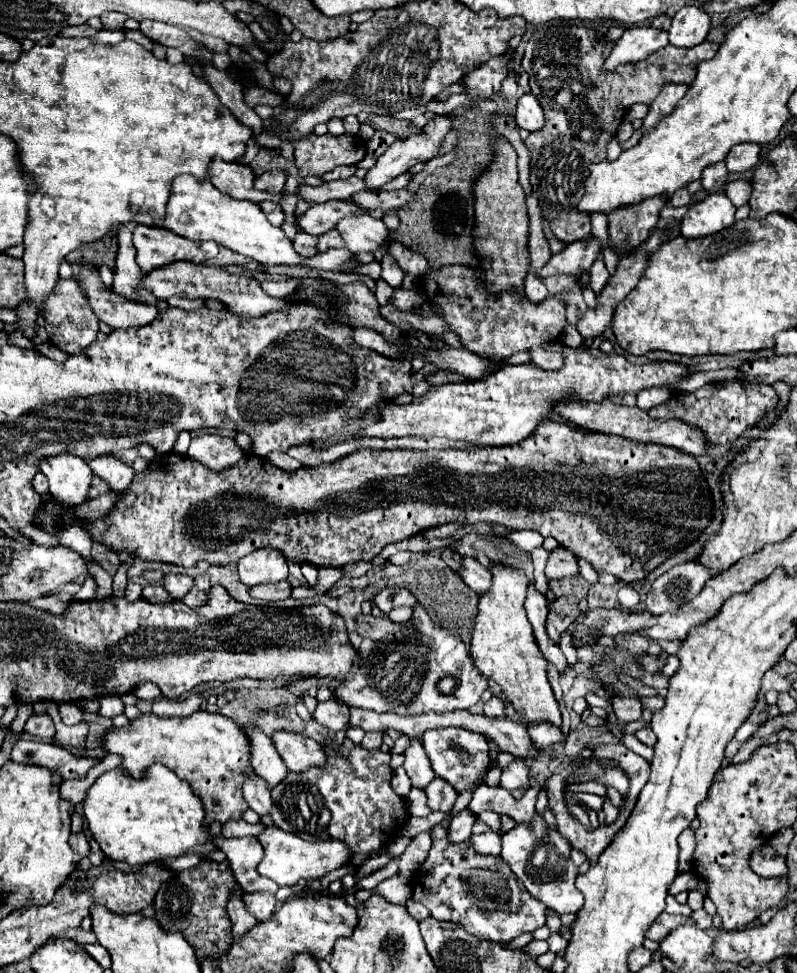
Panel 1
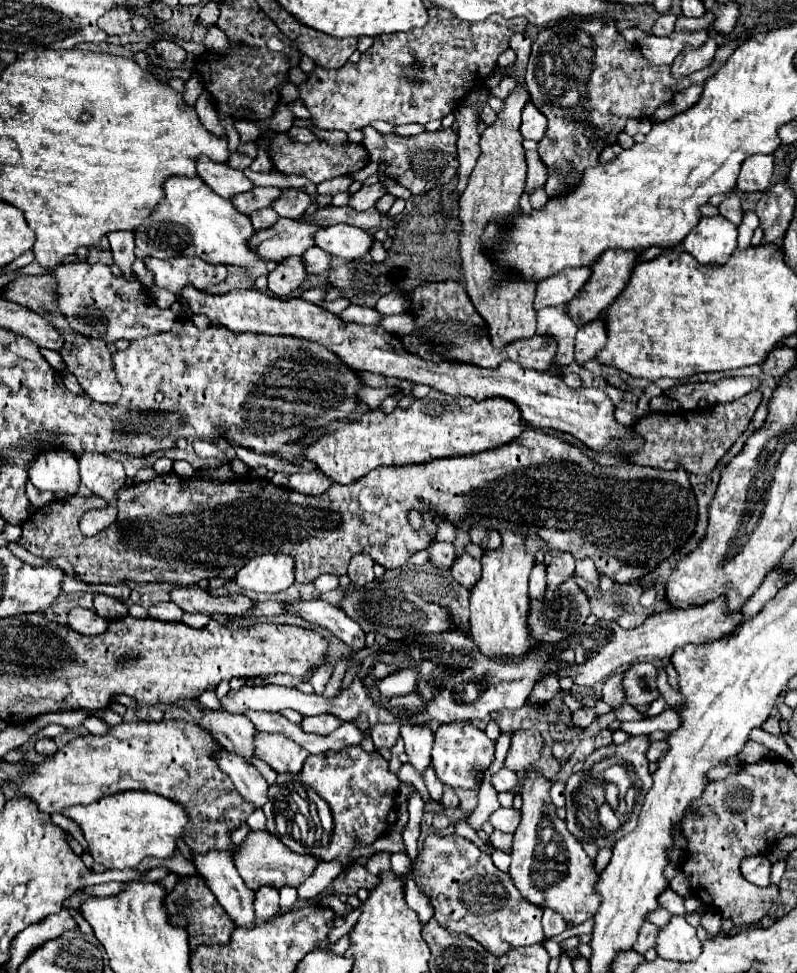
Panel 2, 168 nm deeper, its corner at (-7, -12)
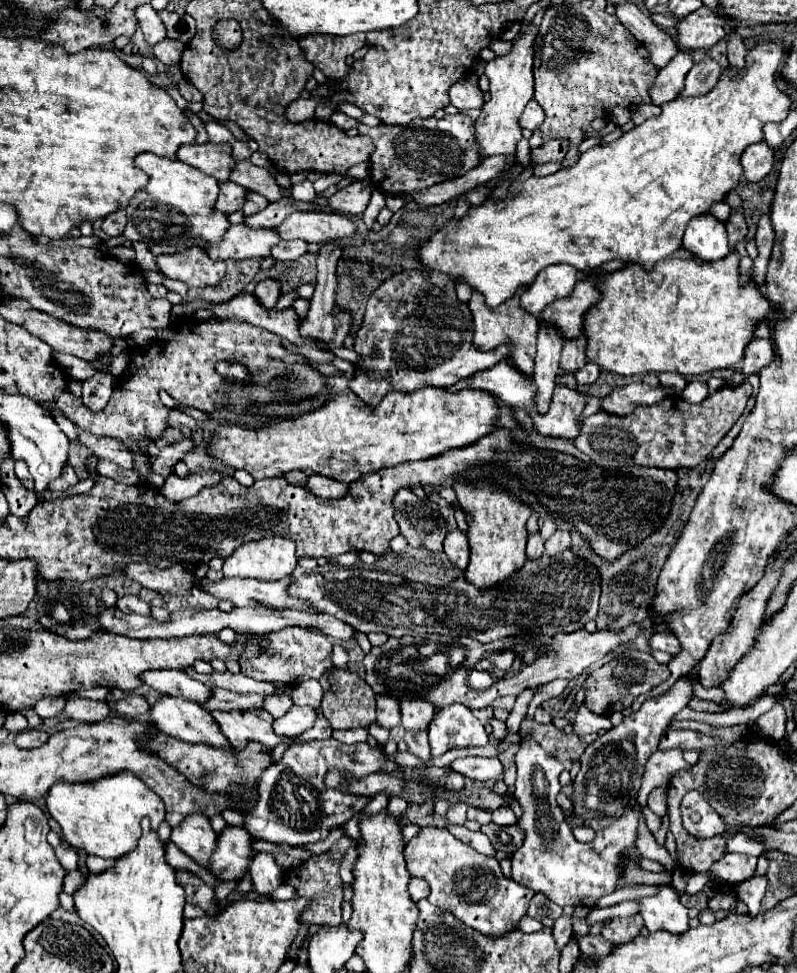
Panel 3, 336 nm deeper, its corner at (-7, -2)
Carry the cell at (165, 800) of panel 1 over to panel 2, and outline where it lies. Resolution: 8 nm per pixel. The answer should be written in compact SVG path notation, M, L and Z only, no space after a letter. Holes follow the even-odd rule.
M139 790L119 792L87 806L71 806L63 814L81 826L95 862L117 870L137 868L145 858L171 858L189 824L187 812L175 800Z

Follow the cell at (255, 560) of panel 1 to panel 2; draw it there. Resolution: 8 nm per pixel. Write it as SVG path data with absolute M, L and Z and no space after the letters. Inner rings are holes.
M263 554L249 560L235 576L243 590L277 594L287 590L293 580L293 558L287 554Z

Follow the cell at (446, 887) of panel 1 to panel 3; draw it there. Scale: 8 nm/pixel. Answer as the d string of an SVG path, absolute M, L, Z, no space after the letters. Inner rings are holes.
M421 828L421 832L405 846L405 862L411 876L419 876L429 882L431 894L427 900L431 904L441 910L449 910L461 922L487 936L501 936L513 930L525 916L533 898L533 890L527 890L501 874L495 858L477 854L445 828Z

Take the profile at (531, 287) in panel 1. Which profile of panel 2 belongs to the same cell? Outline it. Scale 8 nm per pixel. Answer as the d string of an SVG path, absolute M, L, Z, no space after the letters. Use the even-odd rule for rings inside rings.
M551 306L551 308L543 308L537 312L537 334L547 334L555 338L557 342L555 362L559 364L573 362L577 330L579 328L575 328L575 322L561 308Z

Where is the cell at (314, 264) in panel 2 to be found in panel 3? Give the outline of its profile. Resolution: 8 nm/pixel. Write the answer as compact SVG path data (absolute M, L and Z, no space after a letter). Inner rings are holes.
M289 240L289 242L279 242L279 246L271 248L271 254L279 262L289 262L289 260L299 260L307 252L307 242L303 240Z

